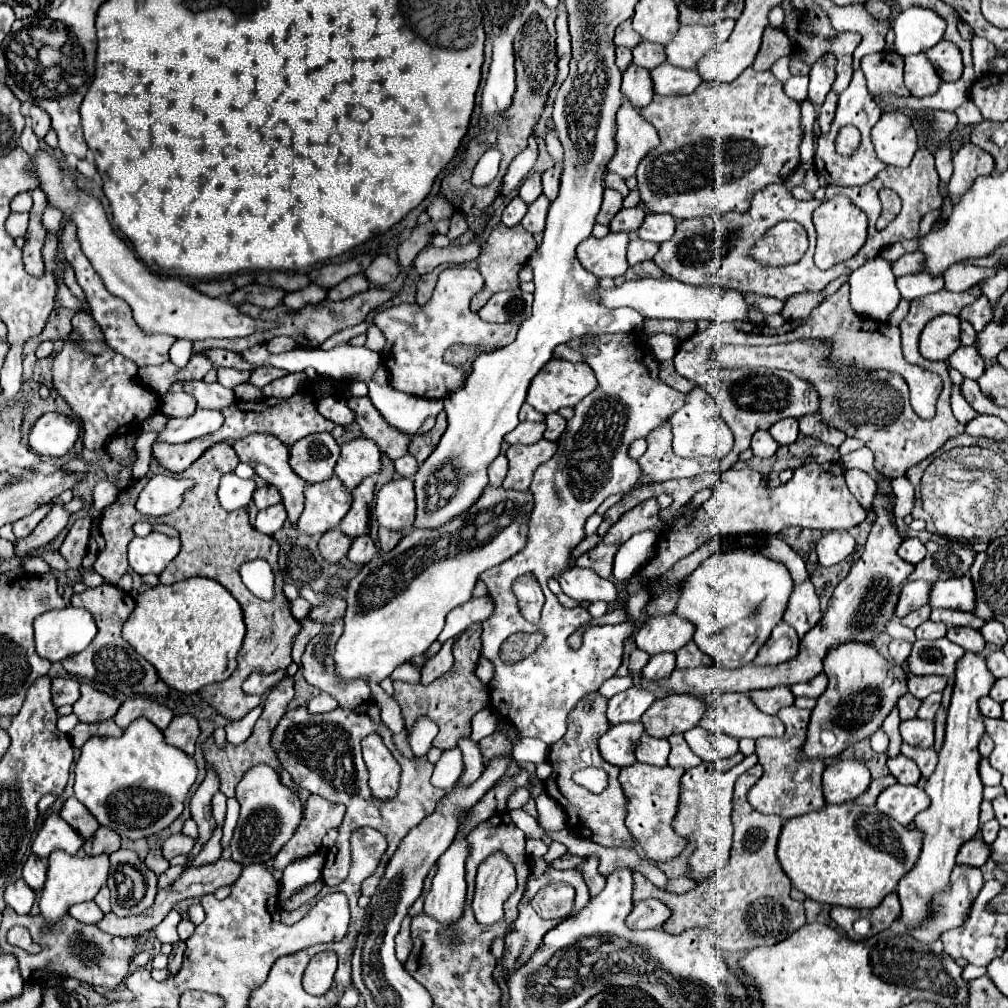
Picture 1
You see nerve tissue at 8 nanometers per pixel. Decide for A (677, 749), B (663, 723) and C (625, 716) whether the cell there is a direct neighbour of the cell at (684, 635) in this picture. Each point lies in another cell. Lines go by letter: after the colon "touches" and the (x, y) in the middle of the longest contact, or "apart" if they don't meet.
A: apart
B: apart
C: apart

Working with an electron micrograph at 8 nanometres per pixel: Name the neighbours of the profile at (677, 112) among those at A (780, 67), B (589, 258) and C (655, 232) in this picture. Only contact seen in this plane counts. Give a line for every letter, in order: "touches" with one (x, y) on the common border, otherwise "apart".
A: touches (776, 76)
B: apart
C: touches (665, 213)

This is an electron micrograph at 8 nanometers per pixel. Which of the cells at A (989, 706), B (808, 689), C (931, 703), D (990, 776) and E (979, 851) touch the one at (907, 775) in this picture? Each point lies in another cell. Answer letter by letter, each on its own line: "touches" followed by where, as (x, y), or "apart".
A: apart
B: apart
C: apart
D: apart
E: apart

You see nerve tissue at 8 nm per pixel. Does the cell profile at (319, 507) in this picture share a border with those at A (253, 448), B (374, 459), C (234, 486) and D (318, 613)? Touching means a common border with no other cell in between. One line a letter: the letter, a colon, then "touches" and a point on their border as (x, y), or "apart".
A: touches (303, 504)
B: touches (342, 482)
C: apart
D: apart

